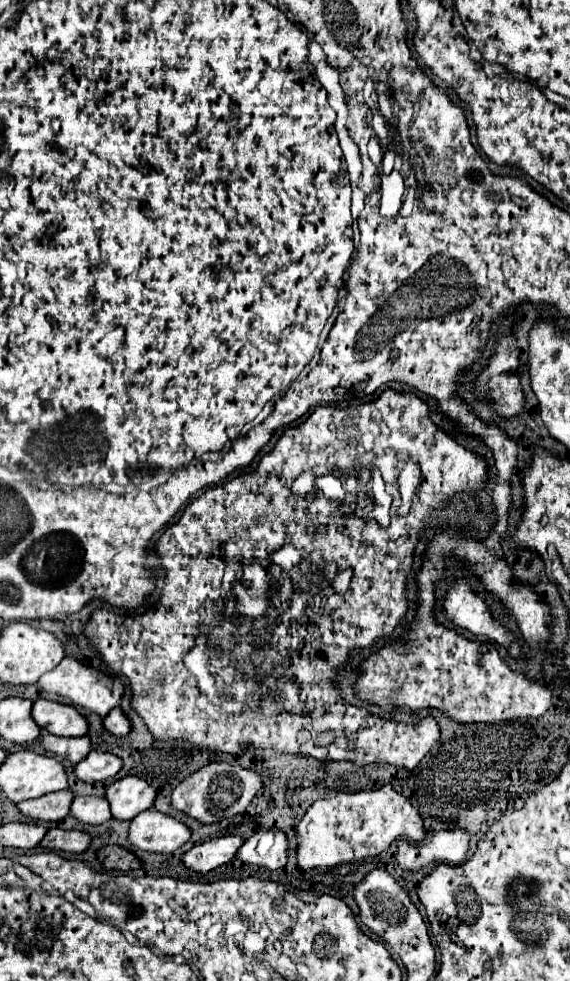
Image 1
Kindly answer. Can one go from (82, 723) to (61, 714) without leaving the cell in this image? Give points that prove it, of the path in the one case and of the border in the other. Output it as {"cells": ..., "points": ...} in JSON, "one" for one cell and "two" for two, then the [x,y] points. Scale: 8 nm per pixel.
{"cells":"one","points":[[75,717]]}

